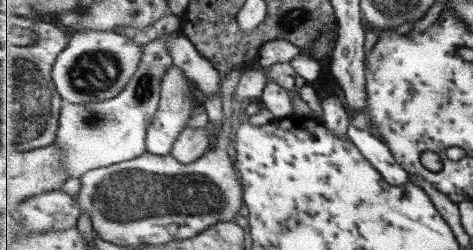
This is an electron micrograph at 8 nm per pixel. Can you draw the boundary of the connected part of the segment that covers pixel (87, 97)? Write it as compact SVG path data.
M84 30L70 36L66 50L59 54L53 78L63 101L90 104L118 96L139 70L144 47L136 40L112 30Z

